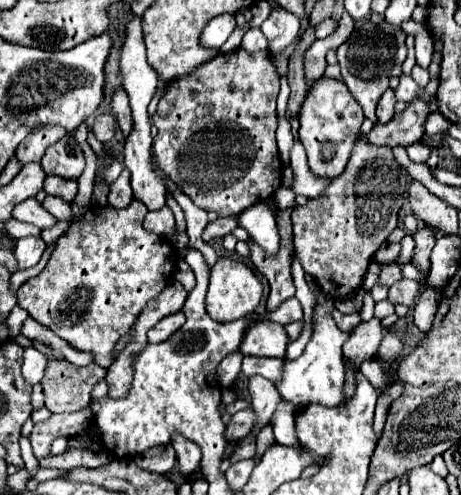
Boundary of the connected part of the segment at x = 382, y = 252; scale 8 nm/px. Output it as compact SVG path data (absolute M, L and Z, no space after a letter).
M383 243L383 247L377 251L375 261L377 263L393 263L401 251L399 243Z

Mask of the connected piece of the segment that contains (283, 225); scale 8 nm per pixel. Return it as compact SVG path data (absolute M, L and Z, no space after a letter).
M267 199L269 207L273 207L273 215L277 215L277 227L281 231L281 251L277 255L265 255L253 239L247 239L251 247L251 261L253 265L267 277L269 281L269 297L267 297L267 311L275 311L285 299L295 295L293 275L291 275L291 257L293 257L293 229L291 229L291 207L279 209L273 199Z

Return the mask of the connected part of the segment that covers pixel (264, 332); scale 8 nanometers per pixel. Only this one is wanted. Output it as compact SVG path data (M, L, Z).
M253 323L241 343L243 355L255 357L285 357L289 337L279 323Z

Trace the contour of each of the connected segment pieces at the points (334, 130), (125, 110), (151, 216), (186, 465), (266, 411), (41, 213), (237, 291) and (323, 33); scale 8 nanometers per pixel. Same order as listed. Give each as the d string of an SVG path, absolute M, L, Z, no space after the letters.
M321 77L321 81L317 81L315 85L309 87L307 97L301 105L301 113L299 113L301 125L299 125L297 137L307 151L309 169L317 177L333 179L333 177L341 175L341 171L345 169L345 163L349 161L353 143L361 135L363 119L365 119L365 115L361 111L361 105L351 97L351 93L343 81Z
M117 89L117 93L113 95L113 103L111 105L113 105L113 113L117 117L121 135L123 135L123 139L127 139L129 133L133 131L133 117L131 117L131 111L129 111L129 99L127 99L123 89Z
M165 205L159 211L149 211L145 215L143 227L147 231L153 231L153 233L159 233L159 235L167 235L167 233L175 231L175 219L173 219L171 209Z
M173 435L173 449L177 453L179 467L185 475L191 475L201 465L201 447L197 443L189 443L183 435Z
M253 377L253 381L249 381L249 395L251 395L251 405L257 413L257 421L251 429L251 437L257 437L257 433L271 421L277 403L281 401L281 397L277 395L277 389L273 389L273 381L267 381L263 377Z
M29 197L29 199L21 201L15 207L13 209L13 219L23 221L23 223L31 223L31 225L37 225L39 229L47 229L47 227L51 227L51 225L57 223L57 219L53 215L49 215L35 197Z
M219 257L211 269L205 307L207 307L207 313L211 315L211 319L215 319L219 323L227 323L227 321L235 321L235 319L251 315L255 311L255 307L259 305L261 295L263 295L263 285L257 279L257 275L251 271L251 267L247 267L241 261L233 261L229 257Z
M325 19L323 23L319 23L315 27L315 37L317 39L325 39L325 37L329 37L335 31L335 27L337 27L337 23L333 19Z

